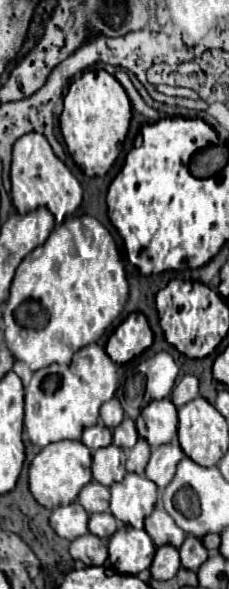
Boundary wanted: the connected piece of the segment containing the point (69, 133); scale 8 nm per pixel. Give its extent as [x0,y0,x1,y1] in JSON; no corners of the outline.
[59,70,131,176]

